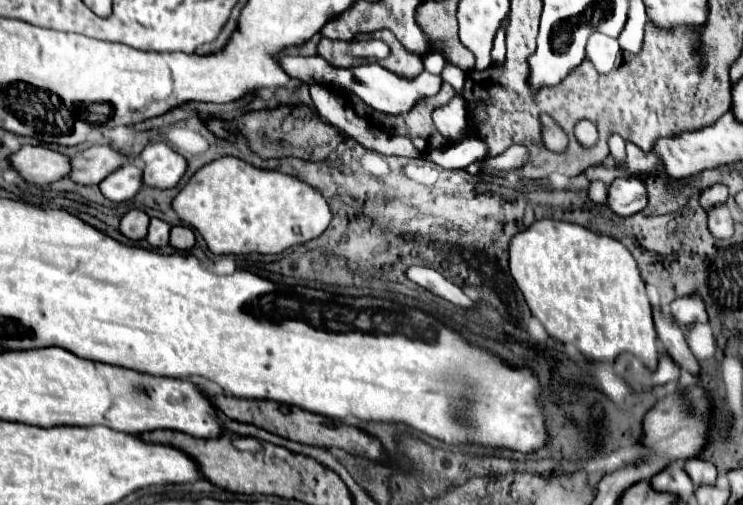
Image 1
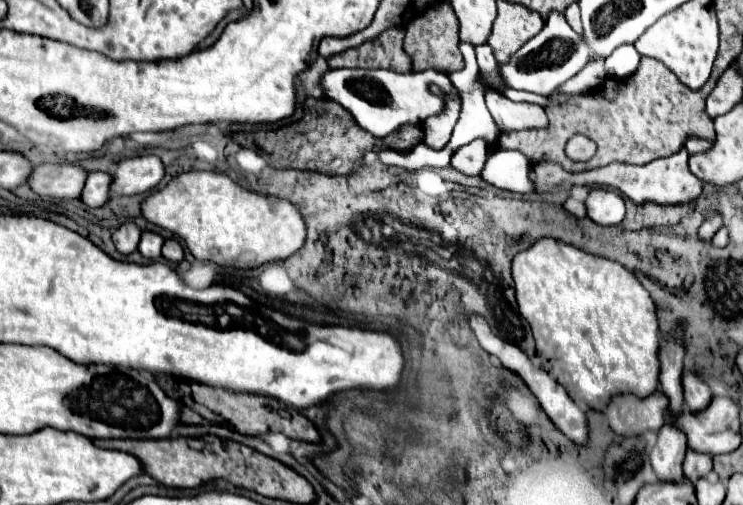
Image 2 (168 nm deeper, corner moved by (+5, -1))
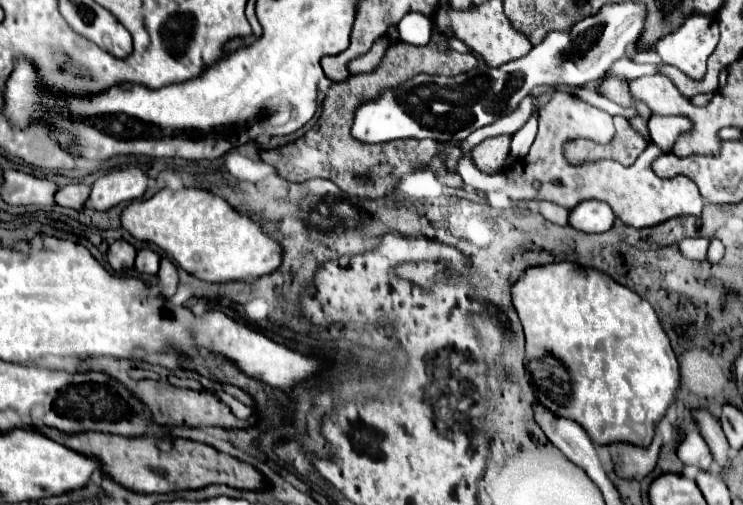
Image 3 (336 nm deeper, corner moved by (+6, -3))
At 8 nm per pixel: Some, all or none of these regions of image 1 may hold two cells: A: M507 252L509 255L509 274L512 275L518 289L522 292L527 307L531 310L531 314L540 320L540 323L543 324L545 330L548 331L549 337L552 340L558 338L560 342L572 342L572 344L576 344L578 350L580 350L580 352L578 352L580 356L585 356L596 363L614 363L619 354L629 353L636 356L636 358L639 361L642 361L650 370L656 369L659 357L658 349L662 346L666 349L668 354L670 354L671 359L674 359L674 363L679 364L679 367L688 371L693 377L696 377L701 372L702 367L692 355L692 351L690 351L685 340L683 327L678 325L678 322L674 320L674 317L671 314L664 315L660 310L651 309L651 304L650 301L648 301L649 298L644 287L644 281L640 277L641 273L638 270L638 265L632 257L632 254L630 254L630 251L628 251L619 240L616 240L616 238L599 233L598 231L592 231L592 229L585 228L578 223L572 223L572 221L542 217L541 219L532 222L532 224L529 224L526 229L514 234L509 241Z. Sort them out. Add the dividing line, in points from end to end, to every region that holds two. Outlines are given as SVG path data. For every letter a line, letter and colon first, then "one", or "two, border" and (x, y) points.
A: two, border (653, 309), (652, 320), (656, 338), (660, 345)

